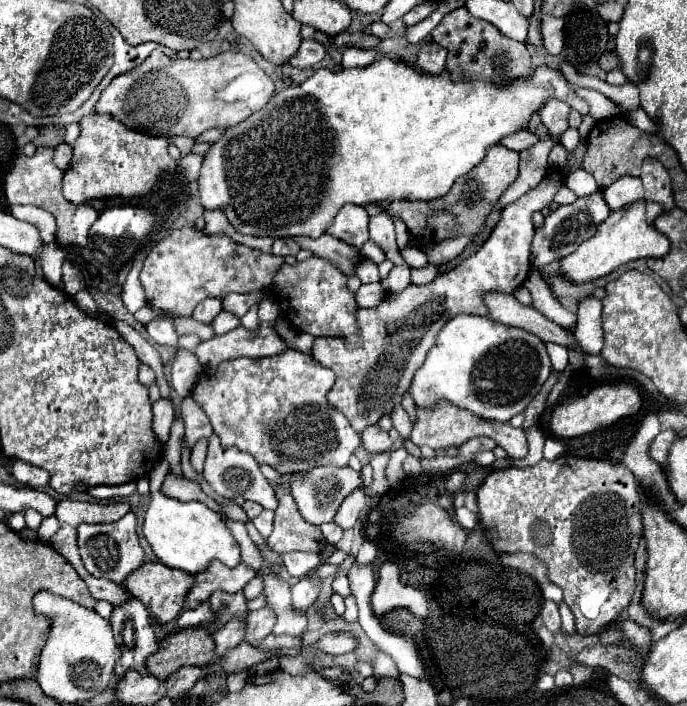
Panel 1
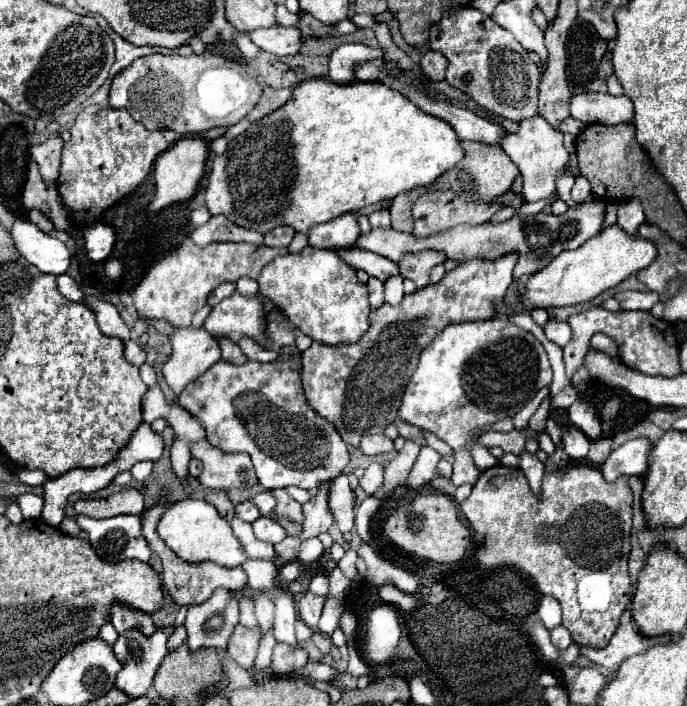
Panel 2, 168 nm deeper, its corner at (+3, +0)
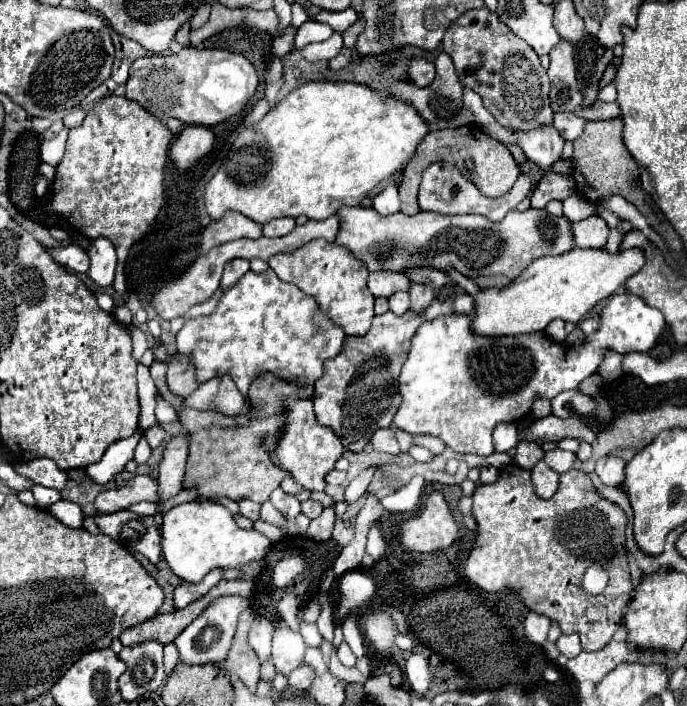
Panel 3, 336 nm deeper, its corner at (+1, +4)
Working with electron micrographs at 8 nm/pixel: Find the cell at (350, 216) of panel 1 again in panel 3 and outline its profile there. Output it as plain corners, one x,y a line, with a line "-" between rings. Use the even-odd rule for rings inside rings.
330,216
330,218
322,220
322,222
308,220
304,226
296,226
288,236
282,236
282,238
266,238
266,236
262,236
258,240
234,240
234,242
216,246
212,252
198,256
198,260
188,268
186,274
182,274
178,280
168,282
164,288
160,288
154,294
152,304
154,304
156,312
164,320
172,320
176,316
182,316
194,304
200,304
200,302
208,300
216,292
216,288
220,286
220,278
222,278
222,270
224,270
224,264
226,262
230,262
234,258
246,258
246,260
264,258
264,260
268,260
272,254
278,254
278,252
294,252
296,248
300,248
300,246
304,246
304,244
308,244
310,240
316,240
316,238
324,238
328,242
334,242
336,232
338,232
338,216

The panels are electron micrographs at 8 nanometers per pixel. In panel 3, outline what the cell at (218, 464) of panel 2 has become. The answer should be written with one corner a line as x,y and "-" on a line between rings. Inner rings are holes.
156,392
156,418
158,418
160,424
176,422
176,412
174,412
174,408
166,404
166,400
160,396
160,392

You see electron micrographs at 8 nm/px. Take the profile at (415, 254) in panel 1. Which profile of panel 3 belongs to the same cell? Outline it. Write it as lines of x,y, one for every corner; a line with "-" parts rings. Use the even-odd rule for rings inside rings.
638,248
616,252
616,254
608,254
606,250
570,250
562,256
534,260
516,280
512,280
504,288
480,288
474,280
462,276
456,270
446,272
446,274
448,276
452,274
452,280
456,280
462,286
462,290
466,290
476,300
476,308
472,312
472,330
474,330
474,334
482,334
482,336
520,336
520,334
530,334
530,332
544,332
544,328
556,318
560,318
564,322
580,322
588,312
594,310
594,306
600,300
610,298
630,276
634,276
644,266
644,262
646,262
644,252
640,252

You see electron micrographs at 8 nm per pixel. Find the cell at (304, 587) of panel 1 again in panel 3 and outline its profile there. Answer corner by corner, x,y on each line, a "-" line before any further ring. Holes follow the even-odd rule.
280,620
272,640
272,662
276,672
282,676
288,676
294,668
302,664
304,650
306,650
306,644
302,636
290,630
284,620

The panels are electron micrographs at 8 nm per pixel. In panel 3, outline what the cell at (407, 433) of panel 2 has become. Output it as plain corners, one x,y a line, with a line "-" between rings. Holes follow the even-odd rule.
414,436
414,442
416,442
418,446
424,446
424,448
428,448
428,450
432,450
434,454
444,452
444,448
446,448
446,444
442,444
442,440
438,440
438,438
434,438
434,436

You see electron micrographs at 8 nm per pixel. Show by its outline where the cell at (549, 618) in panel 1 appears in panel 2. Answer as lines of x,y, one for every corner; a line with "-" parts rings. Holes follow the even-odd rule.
562,626
552,628
552,630
550,630
550,636
552,636
552,644
554,644
558,650
566,650
566,648
568,648
568,644
572,642
572,638
570,638
568,630
564,630

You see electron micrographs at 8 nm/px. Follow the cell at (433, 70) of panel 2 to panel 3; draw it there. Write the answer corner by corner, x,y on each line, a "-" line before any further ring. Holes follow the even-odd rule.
440,52
440,56
436,58
436,78
430,86
419,88
412,82
401,82
390,85
392,93
401,100
412,102
412,106
418,110
418,114
428,122
434,124
436,128
462,128
474,122
474,114
464,106
462,102
462,92
464,92
464,84
458,80
456,68
450,60
450,56
446,52

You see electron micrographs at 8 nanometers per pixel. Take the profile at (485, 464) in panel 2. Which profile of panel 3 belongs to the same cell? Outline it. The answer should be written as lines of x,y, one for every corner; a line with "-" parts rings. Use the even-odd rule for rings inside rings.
630,292
612,296
598,316
600,316
598,330
586,336
580,346
564,346
554,340
550,344
550,340
542,332
536,332
530,336
500,336
500,338
476,336
470,328
472,318
462,314
438,316
430,322
424,322
418,328
416,336
412,338
408,358
400,372
402,402
392,422
394,428
406,430
412,436
418,436
418,434
438,436
458,454
478,454
478,456
494,454
492,430
496,424
518,422
526,418
536,398
552,400
564,390
574,390
584,378
598,372
608,350
614,350
618,354
648,352
650,348
654,348
658,336
662,334
666,326
662,312
658,312
656,308
650,308
642,298

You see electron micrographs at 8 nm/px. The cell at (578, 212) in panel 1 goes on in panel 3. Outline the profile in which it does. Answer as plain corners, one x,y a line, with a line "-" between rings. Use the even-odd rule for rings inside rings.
354,206
354,208
340,208
338,210
340,228
336,236
336,244
346,246
370,272
376,270
390,270
390,272
406,272
408,268
436,268
448,270
454,268
468,278
478,276
506,276
514,280
528,264
542,256
558,256
572,248
572,224
566,218
556,218
546,210
510,210
502,222
492,222
484,216
464,214
464,216
438,216
434,212
420,210
414,216
406,216
402,212
380,216
372,206

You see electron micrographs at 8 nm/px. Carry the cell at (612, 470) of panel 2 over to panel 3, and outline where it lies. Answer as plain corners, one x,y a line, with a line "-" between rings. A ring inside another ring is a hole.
604,456
596,462
596,474
604,486
620,486
624,480
626,462
616,456

